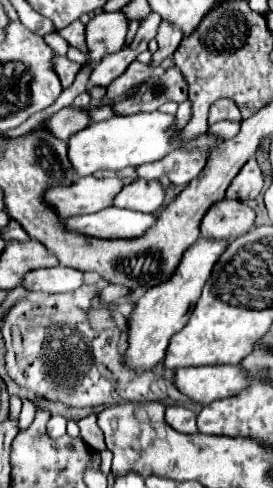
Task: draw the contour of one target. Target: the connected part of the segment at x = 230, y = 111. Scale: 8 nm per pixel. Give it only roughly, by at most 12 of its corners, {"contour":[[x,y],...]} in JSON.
{"contour":[[218,99],[208,123],[222,119],[238,121],[238,107],[232,99]]}

